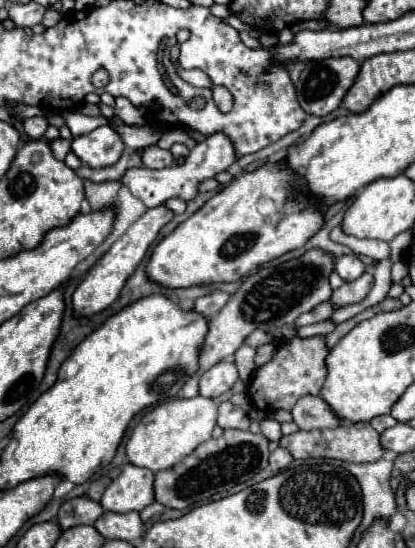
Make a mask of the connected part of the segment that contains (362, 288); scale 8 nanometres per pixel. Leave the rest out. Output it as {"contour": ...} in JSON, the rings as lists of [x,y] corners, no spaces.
{"contour":[[[363,273],[359,279],[343,283],[339,289],[333,289],[331,303],[335,309],[351,305],[351,303],[361,303],[367,297],[367,293],[371,291],[371,287],[373,287],[373,275]]]}

